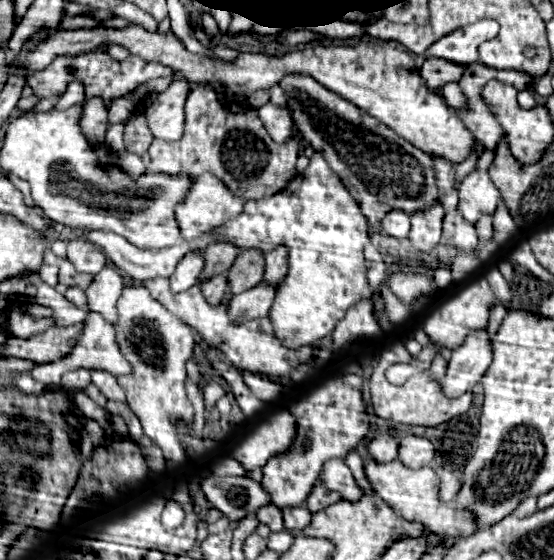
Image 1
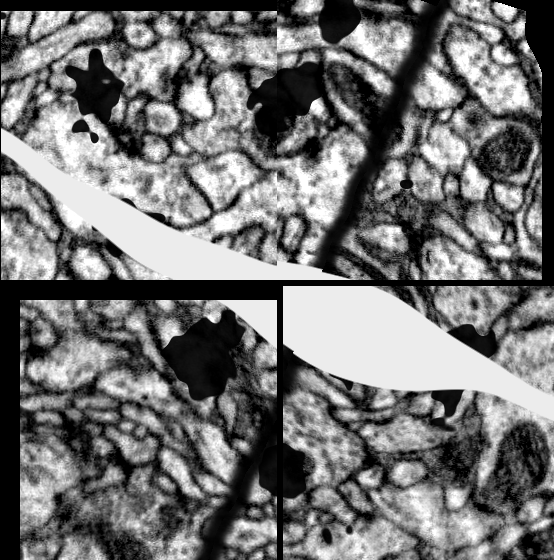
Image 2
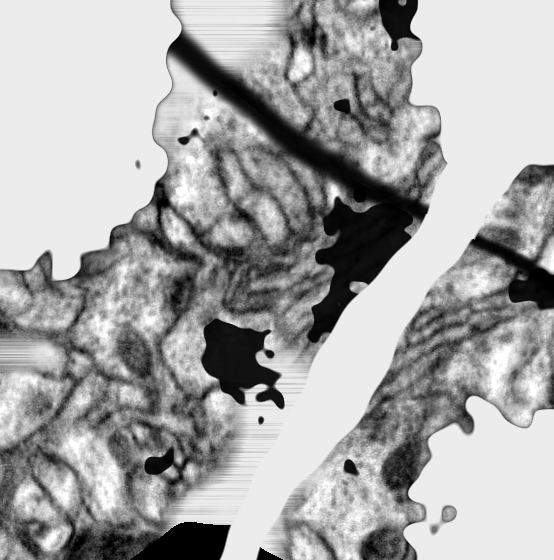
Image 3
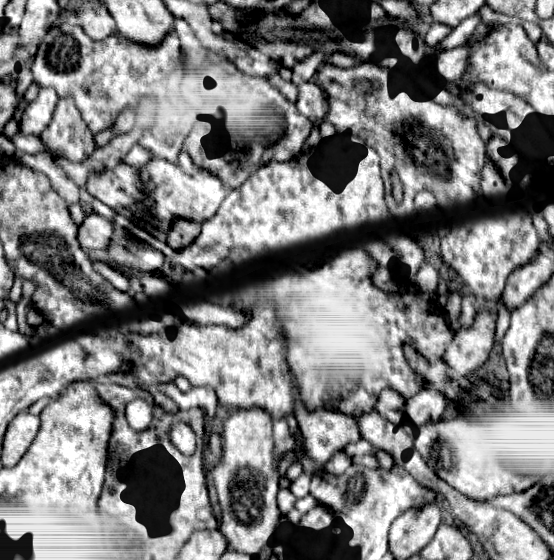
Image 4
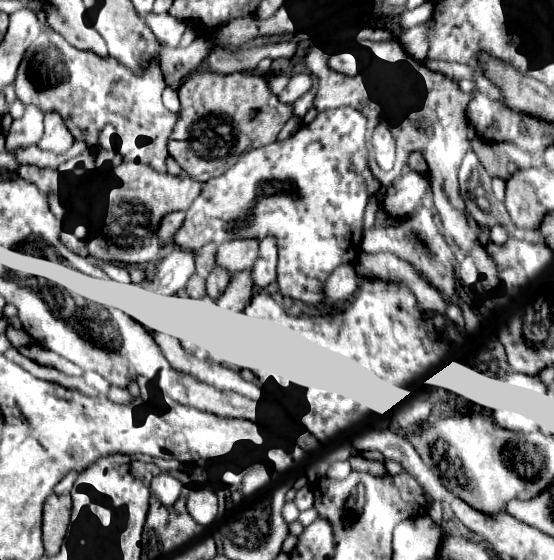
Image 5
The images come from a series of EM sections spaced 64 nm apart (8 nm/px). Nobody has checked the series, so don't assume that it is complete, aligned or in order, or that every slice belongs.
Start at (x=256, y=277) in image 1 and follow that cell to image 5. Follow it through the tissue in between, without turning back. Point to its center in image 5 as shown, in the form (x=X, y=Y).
(x=236, y=256)

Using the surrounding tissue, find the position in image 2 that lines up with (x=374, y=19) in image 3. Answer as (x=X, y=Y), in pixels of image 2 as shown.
(x=126, y=58)

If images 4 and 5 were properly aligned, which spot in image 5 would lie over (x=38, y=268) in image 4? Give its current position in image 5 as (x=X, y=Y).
(x=27, y=288)

